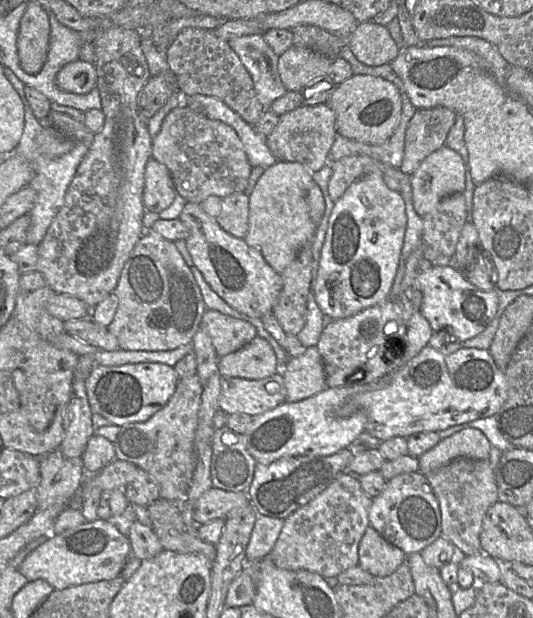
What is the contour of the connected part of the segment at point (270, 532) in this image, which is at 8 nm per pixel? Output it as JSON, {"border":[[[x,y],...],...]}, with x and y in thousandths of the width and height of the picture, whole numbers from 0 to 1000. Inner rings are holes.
{"border":[[[480,832],[477,853],[460,893],[460,914],[503,901],[533,848],[533,840]]]}

